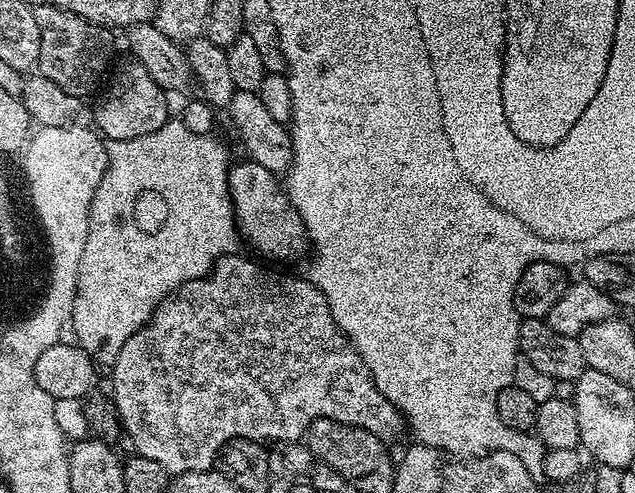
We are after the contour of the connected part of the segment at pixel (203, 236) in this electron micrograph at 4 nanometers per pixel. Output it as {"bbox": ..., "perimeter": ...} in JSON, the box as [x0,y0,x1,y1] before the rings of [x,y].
{"bbox":[71,118,239,366],"perimeter":[[[171,118],[159,130],[151,134],[143,134],[139,138],[130,140],[111,140],[105,145],[105,153],[109,163],[104,165],[101,181],[89,203],[89,229],[87,230],[87,246],[83,246],[83,258],[79,258],[79,278],[77,279],[77,293],[71,321],[71,332],[74,332],[75,343],[94,362],[101,366],[112,366],[117,360],[119,350],[131,334],[135,334],[146,322],[153,317],[155,309],[168,300],[170,295],[187,282],[203,278],[212,268],[213,263],[221,256],[236,253],[237,240],[239,244],[239,229],[237,217],[233,215],[233,200],[229,197],[229,169],[231,159],[229,152],[216,140],[216,135],[197,134],[189,130],[180,118]]]}

